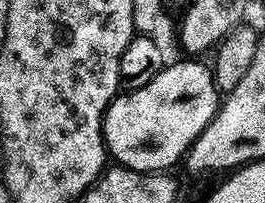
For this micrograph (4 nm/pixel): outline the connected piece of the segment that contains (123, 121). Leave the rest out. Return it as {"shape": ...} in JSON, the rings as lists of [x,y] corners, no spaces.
{"shape":[[[187,60],[184,64],[168,63],[163,71],[153,78],[149,86],[136,92],[128,92],[115,97],[107,108],[103,119],[103,137],[107,143],[110,159],[116,165],[138,172],[166,173],[175,163],[182,161],[192,146],[205,134],[205,130],[215,121],[221,107],[221,93],[215,84],[215,74],[210,67],[194,64]]]}

